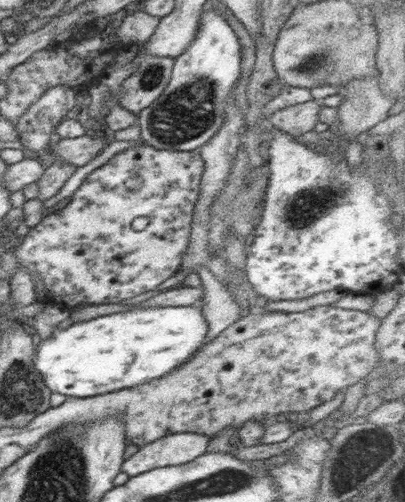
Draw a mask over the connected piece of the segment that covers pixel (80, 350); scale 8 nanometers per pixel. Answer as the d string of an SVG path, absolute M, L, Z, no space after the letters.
M200 305L131 309L69 326L63 332L61 330L53 332L51 338L39 344L34 365L43 374L46 387L51 388L53 393L64 394L67 398L106 395L109 392L133 388L133 386L157 380L173 372L202 348L207 331L208 322L202 314Z

